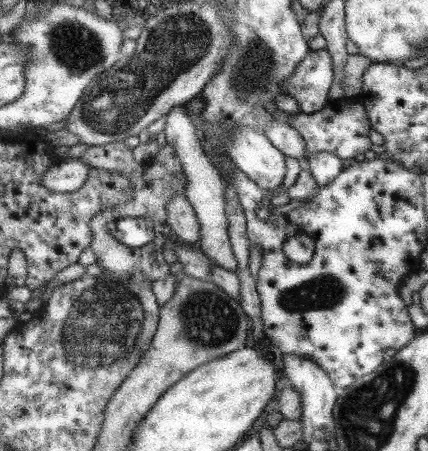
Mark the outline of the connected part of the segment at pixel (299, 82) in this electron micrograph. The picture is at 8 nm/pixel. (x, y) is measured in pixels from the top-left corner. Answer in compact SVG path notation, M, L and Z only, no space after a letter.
M325 50L309 52L297 64L291 78L283 83L285 95L294 98L299 112L311 114L329 103L331 84L334 83L334 65Z

